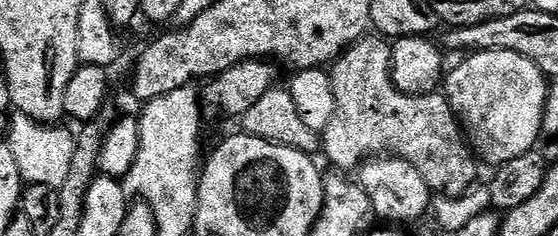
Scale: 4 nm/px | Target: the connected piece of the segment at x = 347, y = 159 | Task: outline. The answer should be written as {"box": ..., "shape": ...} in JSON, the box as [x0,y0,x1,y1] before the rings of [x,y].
{"box":[321,35,480,197],"shape":[[[367,35],[355,42],[350,49],[346,49],[340,57],[335,58],[329,69],[331,82],[333,83],[333,99],[335,106],[333,107],[333,119],[329,119],[329,127],[321,134],[321,149],[327,157],[332,161],[334,168],[339,171],[355,171],[358,170],[364,161],[374,158],[376,155],[390,155],[400,157],[409,163],[413,163],[413,167],[417,167],[417,171],[425,179],[425,183],[436,194],[445,197],[460,197],[462,193],[467,193],[476,184],[475,181],[479,177],[480,166],[477,164],[476,154],[473,152],[468,138],[465,136],[464,130],[461,128],[455,113],[451,109],[451,103],[447,100],[442,92],[436,91],[425,95],[424,97],[410,97],[405,95],[398,87],[391,82],[391,45],[388,44],[382,36]]]}

